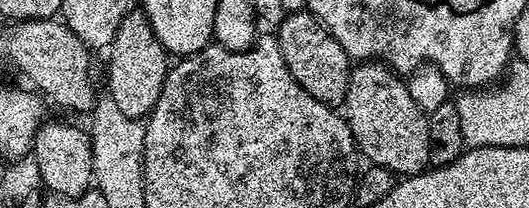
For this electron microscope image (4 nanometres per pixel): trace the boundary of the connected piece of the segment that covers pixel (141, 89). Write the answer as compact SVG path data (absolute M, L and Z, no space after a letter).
M145 19L139 23L120 25L118 34L109 47L107 85L109 99L130 118L144 118L155 107L169 68L169 55L156 33Z

